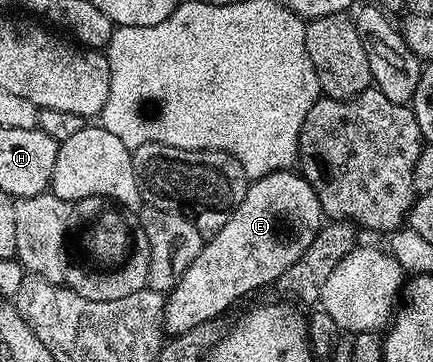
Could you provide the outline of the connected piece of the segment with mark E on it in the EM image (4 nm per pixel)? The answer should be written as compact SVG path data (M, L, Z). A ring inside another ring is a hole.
M281 169L277 173L272 173L266 177L256 178L250 184L249 189L245 192L243 203L239 203L239 207L231 215L231 219L227 219L227 223L223 223L223 227L218 233L213 234L202 244L199 255L195 259L195 263L191 263L191 267L187 267L187 271L183 275L183 279L179 281L177 286L173 288L172 293L168 294L165 299L165 332L169 335L178 333L186 333L195 327L199 327L205 321L212 321L220 318L220 313L225 313L240 297L245 297L248 293L253 293L256 289L261 289L264 285L272 286L280 277L299 260L307 251L307 247L311 247L311 243L316 239L317 233L323 224L323 214L321 204L319 203L319 195L315 195L315 191L311 187L311 183L307 183L307 179L301 176L300 172Z

